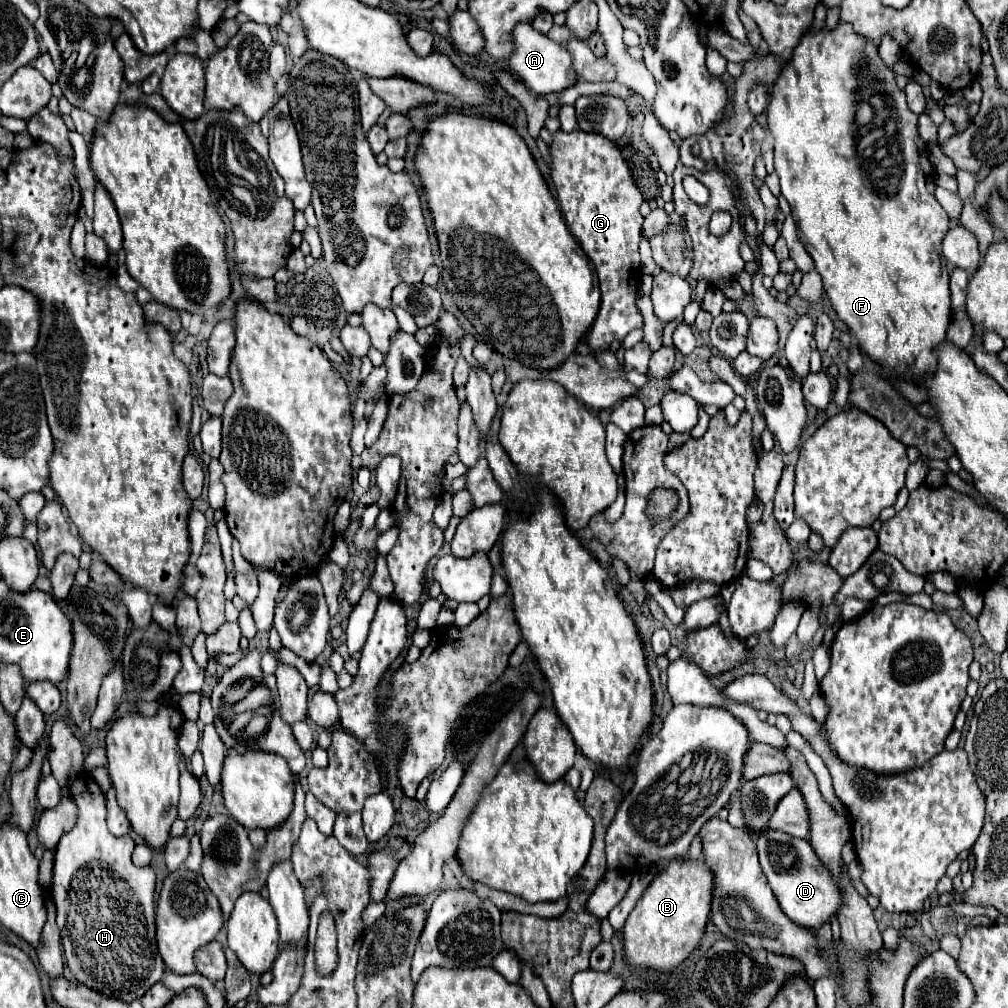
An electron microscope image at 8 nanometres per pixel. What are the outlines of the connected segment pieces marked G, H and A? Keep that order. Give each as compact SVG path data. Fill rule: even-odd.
M574 129L570 133L556 131L554 143L550 145L550 153L552 153L552 179L556 185L560 209L564 213L564 219L572 235L582 245L584 253L592 261L596 275L600 279L600 291L602 291L600 311L598 311L594 325L586 333L586 341L592 353L596 353L602 349L610 349L612 341L624 339L632 329L638 329L642 325L642 315L636 307L636 293L638 293L638 283L640 283L638 243L642 239L642 219L644 219L638 207L644 199L638 187L634 185L630 169L626 161L622 159L622 153L616 147L616 143L608 141L606 137L598 133L584 133L580 129Z
M80 775L66 789L66 797L72 797L78 805L78 823L72 831L60 837L56 847L52 899L58 907L58 927L62 929L62 949L70 971L76 981L124 1003L140 999L152 985L164 977L164 961L156 951L156 875L152 869L140 869L132 863L130 855L134 841L130 835L116 837L106 827L106 799L96 781L88 775Z
M520 23L514 29L514 55L506 61L506 67L516 73L528 89L532 89L536 95L548 95L548 93L560 93L572 85L576 85L576 71L572 71L572 55L568 55L568 49L554 43L546 35L534 31L528 23Z

